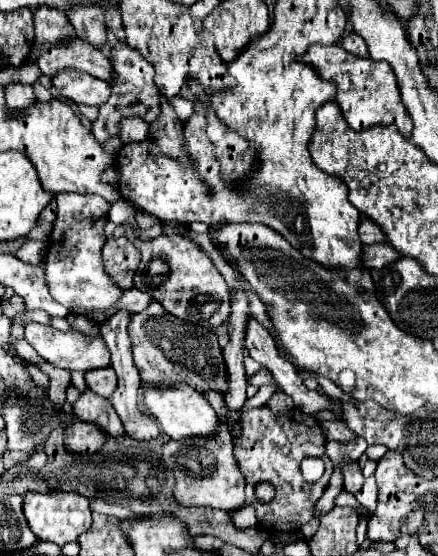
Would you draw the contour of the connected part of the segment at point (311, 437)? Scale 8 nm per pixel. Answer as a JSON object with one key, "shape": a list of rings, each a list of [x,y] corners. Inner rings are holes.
{"shape":[[[260,406],[240,412],[238,424],[240,432],[234,438],[234,458],[238,460],[238,468],[246,478],[246,504],[256,508],[258,524],[268,532],[298,532],[304,522],[314,518],[314,504],[322,496],[332,474],[330,458],[324,454],[326,436],[318,420],[298,408],[274,414],[268,406]],[[306,456],[322,458],[326,464],[324,476],[314,484],[306,482],[300,474],[300,462]],[[262,480],[270,482],[276,490],[276,498],[270,504],[262,504],[254,496],[254,486]]]}

